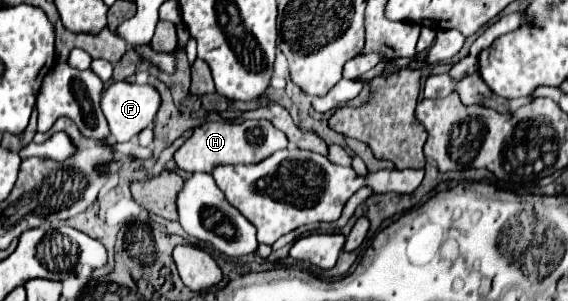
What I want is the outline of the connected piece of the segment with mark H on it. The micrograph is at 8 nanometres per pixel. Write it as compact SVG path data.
M265 119L229 123L229 121L205 121L201 127L193 129L191 137L175 151L173 159L177 167L185 173L211 173L213 165L237 165L237 163L257 163L287 147L287 137Z

